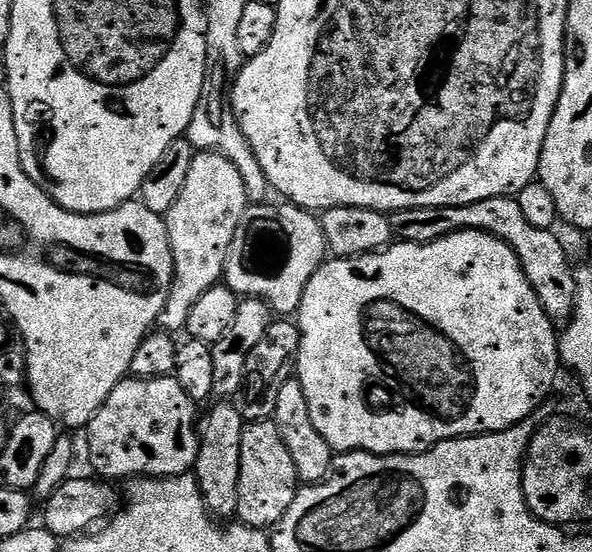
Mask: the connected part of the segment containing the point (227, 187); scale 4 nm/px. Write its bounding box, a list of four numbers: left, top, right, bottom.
[158,151,249,333]

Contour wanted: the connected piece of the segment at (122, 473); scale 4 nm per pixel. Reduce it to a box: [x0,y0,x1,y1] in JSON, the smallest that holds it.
[88,375,200,482]

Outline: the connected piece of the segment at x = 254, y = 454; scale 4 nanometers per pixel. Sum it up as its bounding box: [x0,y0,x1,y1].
[235,420,300,529]

